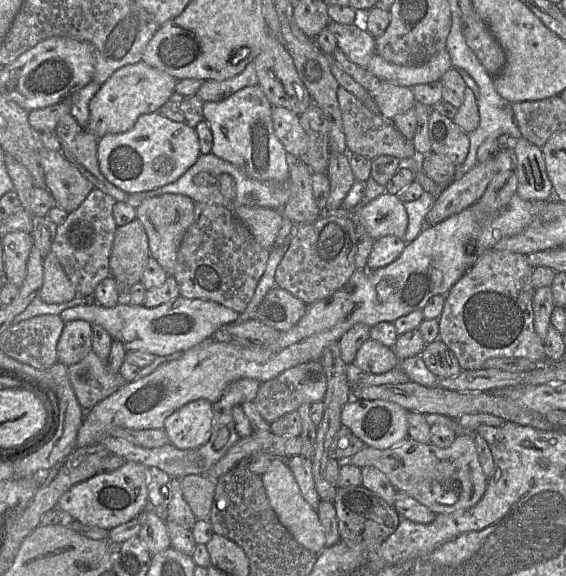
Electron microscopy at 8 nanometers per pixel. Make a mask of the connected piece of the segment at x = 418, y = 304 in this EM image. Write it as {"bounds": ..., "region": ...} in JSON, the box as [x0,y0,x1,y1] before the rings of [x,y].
{"bounds":[77,193,547,448],"region":[[[516,193],[491,223],[477,221],[473,204],[436,225],[425,226],[416,239],[407,243],[402,254],[394,262],[377,270],[357,269],[349,281],[331,296],[307,305],[307,311],[298,323],[291,329],[281,332],[280,336],[272,343],[259,346],[239,346],[219,342],[212,337],[205,339],[185,351],[180,358],[160,365],[148,376],[127,382],[112,395],[86,411],[77,434],[77,448],[95,445],[106,437],[112,437],[110,429],[118,426],[134,430],[163,429],[167,417],[176,410],[198,399],[206,399],[214,403],[236,380],[248,378],[264,383],[287,369],[319,360],[325,348],[338,342],[356,324],[361,323],[373,327],[381,322],[394,323],[402,316],[422,310],[433,296],[445,296],[477,260],[486,251],[493,249],[501,239],[521,233],[538,215],[539,207],[543,207],[546,203],[547,201],[525,200]]]}

